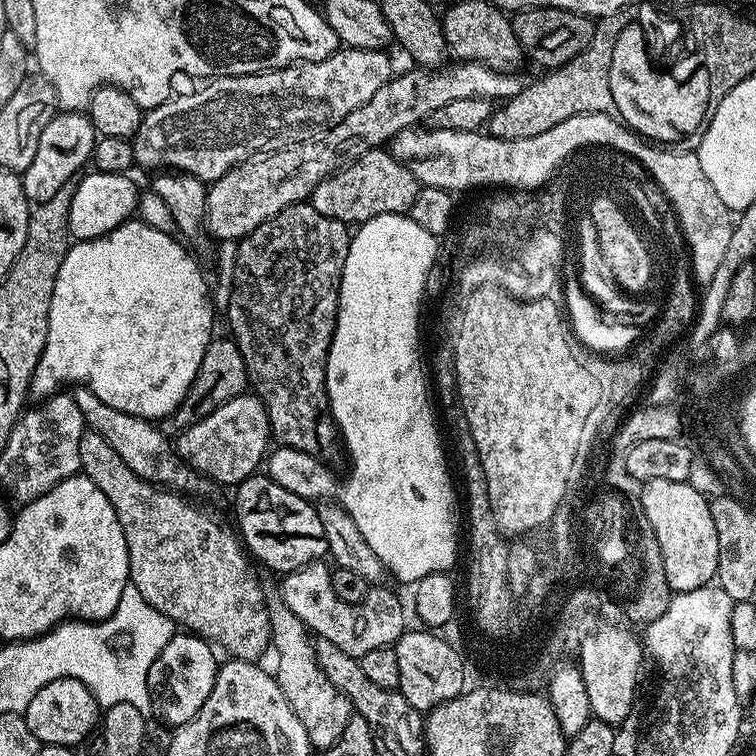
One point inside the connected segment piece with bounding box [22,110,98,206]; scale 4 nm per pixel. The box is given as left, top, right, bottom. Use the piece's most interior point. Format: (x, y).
(67, 143)

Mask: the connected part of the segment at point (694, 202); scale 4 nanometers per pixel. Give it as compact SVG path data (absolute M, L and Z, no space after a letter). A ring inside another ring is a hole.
M641 139L638 141L638 146L634 146L630 151L636 152L637 156L644 160L644 165L647 165L647 171L655 173L660 183L664 183L668 189L672 209L690 253L691 275L697 285L707 285L717 273L718 266L721 265L730 245L734 225L733 212L728 209L726 202L722 202L722 198L718 198L714 186L710 186L710 178L702 174L702 162L695 151L671 152L650 146Z

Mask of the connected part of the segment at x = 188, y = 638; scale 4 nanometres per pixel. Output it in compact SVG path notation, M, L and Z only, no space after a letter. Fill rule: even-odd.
M174 634L162 646L162 654L154 658L154 666L148 671L148 693L155 719L179 726L196 717L198 710L202 710L202 702L210 698L210 690L214 690L218 667L215 654L213 645L191 634Z

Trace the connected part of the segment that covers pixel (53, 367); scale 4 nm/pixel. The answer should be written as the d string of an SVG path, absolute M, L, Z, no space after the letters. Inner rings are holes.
M131 218L110 230L105 236L96 240L82 240L73 243L62 262L62 270L58 270L54 282L54 298L50 298L50 322L46 334L46 346L42 350L42 358L34 373L37 385L48 388L51 384L72 384L88 388L106 406L114 406L114 410L122 410L126 414L140 416L143 420L159 422L165 416L171 416L172 411L186 398L188 388L198 374L198 366L202 366L202 354L206 354L206 346L214 339L212 332L213 297L210 295L210 284L204 281L204 272L196 265L196 260L176 241L175 235L154 230L154 226L146 226L139 218Z

